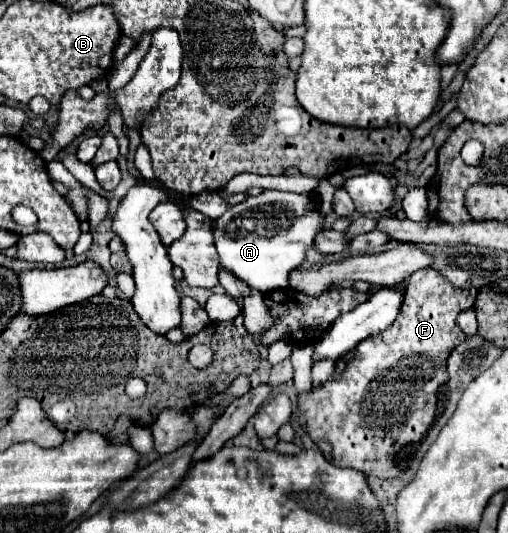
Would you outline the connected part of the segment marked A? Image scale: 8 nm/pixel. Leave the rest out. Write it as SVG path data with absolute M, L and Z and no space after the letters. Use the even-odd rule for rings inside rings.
M263 189L257 197L247 197L243 203L227 209L219 219L215 219L215 243L219 253L219 263L245 281L249 287L255 287L263 293L273 289L287 287L287 275L291 269L297 269L305 261L307 249L315 247L315 237L323 225L323 213L319 213L319 203L313 209L313 193L297 195L275 189ZM275 207L287 207L295 213L289 229L277 227L277 219L267 215Z

